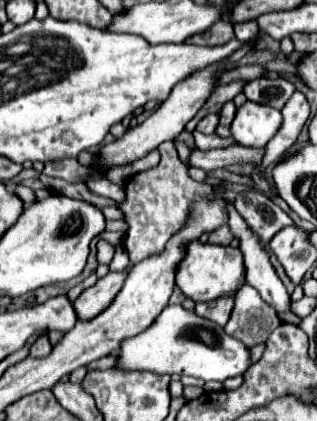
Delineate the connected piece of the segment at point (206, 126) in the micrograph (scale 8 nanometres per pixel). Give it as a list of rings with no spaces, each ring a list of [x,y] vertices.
[[[209,113],[209,115],[205,115],[197,123],[197,131],[201,131],[201,133],[213,133],[215,127],[217,127],[217,123],[219,123],[219,115],[217,113]]]

